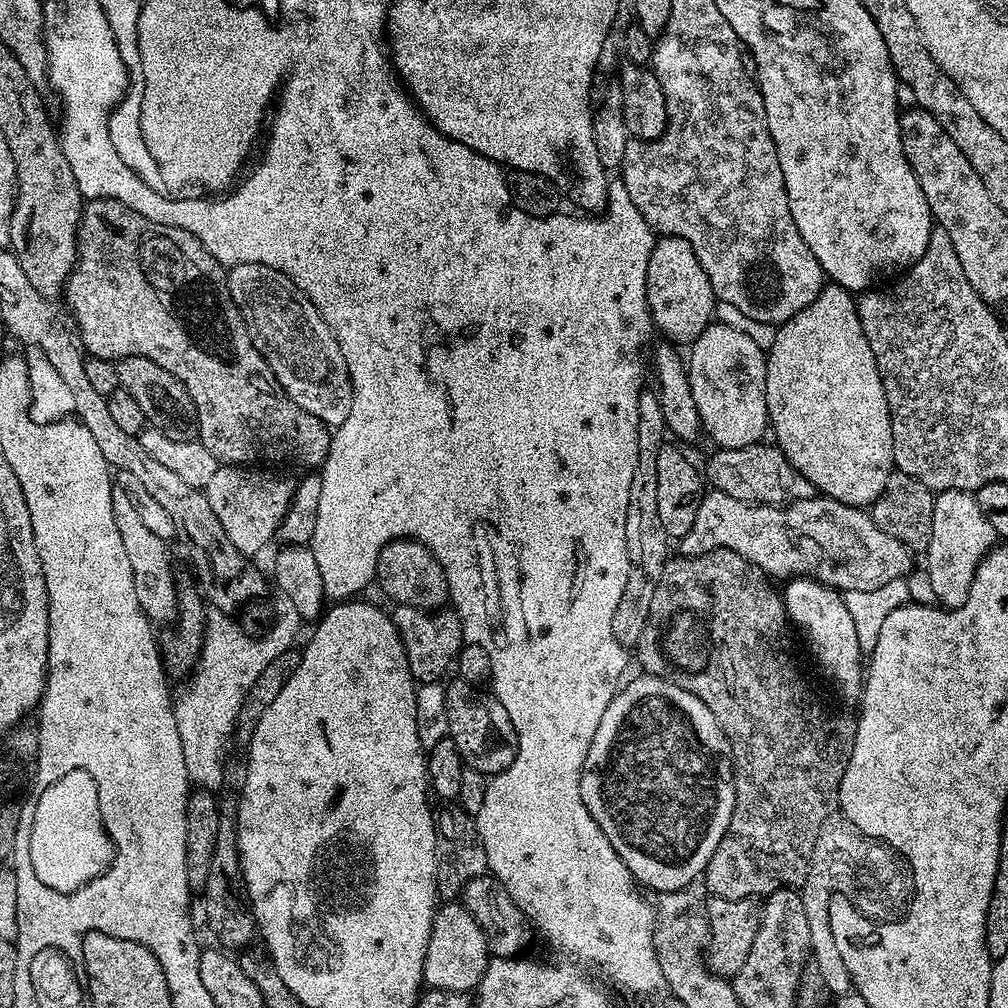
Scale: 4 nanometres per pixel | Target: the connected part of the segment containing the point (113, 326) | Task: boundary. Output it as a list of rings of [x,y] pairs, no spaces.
[[[105,196],[89,199],[80,212],[80,231],[76,234],[76,265],[72,267],[62,296],[63,299],[68,299],[68,308],[72,311],[73,318],[76,319],[77,329],[75,328],[75,331],[78,333],[79,343],[89,357],[97,356],[113,362],[124,356],[150,358],[150,362],[162,366],[162,370],[174,374],[174,378],[178,378],[178,382],[186,386],[186,394],[190,394],[194,402],[196,430],[200,444],[206,446],[206,450],[210,450],[210,454],[214,454],[214,458],[221,465],[252,466],[257,463],[256,456],[261,456],[264,460],[273,460],[276,464],[288,463],[293,464],[296,468],[304,468],[300,470],[316,470],[323,465],[332,441],[332,432],[328,425],[314,418],[314,414],[306,414],[306,410],[302,410],[298,402],[285,396],[276,381],[272,379],[270,366],[260,353],[260,349],[256,347],[248,321],[242,318],[238,306],[232,300],[225,265],[219,264],[208,252],[206,244],[194,234],[190,234],[186,228],[166,226],[162,222],[150,222],[150,218],[138,214],[138,210],[130,210],[130,206],[117,200],[108,200]]]

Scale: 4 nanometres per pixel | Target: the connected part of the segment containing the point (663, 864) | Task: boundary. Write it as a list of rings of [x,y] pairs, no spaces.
[[[639,675],[634,677],[629,684],[627,681],[617,691],[616,697],[610,702],[610,706],[606,706],[606,714],[602,714],[602,722],[598,722],[594,742],[590,742],[590,750],[586,754],[586,762],[582,766],[580,793],[586,810],[590,810],[594,822],[598,822],[602,834],[606,834],[606,838],[610,838],[610,846],[614,846],[614,850],[622,858],[622,862],[626,862],[626,866],[632,871],[632,877],[645,889],[647,889],[646,887],[653,888],[653,893],[656,894],[678,892],[687,889],[691,885],[688,883],[695,876],[697,879],[703,873],[718,846],[718,842],[722,842],[722,838],[730,826],[730,814],[734,810],[734,798],[736,797],[732,747],[728,744],[728,739],[722,734],[714,714],[710,714],[708,707],[697,696],[690,694],[690,690],[682,690],[682,686],[657,676]]]

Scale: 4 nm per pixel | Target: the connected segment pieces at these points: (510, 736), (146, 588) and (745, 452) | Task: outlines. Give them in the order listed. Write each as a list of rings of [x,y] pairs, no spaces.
[[[459,678],[453,680],[453,684],[449,683],[446,687],[446,718],[448,735],[454,746],[458,746],[458,754],[467,767],[479,772],[505,772],[516,757],[517,737],[510,714],[506,714],[506,706],[502,706],[502,702],[483,687]]]
[[[116,490],[112,494],[114,506],[114,523],[118,526],[118,534],[122,538],[126,555],[130,561],[130,570],[134,570],[134,590],[138,594],[138,602],[148,615],[153,625],[160,626],[175,621],[178,615],[178,591],[176,592],[176,576],[172,573],[172,558],[168,554],[169,545],[158,534],[153,534],[142,523],[138,510],[123,492]]]
[[[761,442],[741,448],[721,448],[713,451],[708,465],[703,465],[702,472],[713,489],[730,498],[747,500],[752,504],[791,504],[793,500],[805,500],[814,495],[814,489],[794,466],[782,454],[782,450],[772,442]]]

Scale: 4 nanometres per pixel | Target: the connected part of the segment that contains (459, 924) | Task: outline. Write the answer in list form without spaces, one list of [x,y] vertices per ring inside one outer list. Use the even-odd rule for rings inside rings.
[[[441,903],[437,907],[436,917],[430,930],[430,942],[426,946],[424,984],[438,990],[471,993],[479,989],[484,971],[488,969],[489,959],[488,939],[463,903]]]

